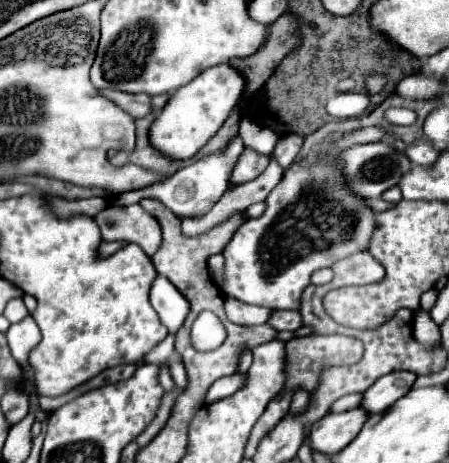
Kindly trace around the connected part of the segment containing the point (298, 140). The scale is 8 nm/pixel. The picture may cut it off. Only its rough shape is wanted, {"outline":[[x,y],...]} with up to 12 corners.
{"outline":[[287,135],[273,155],[283,169],[295,161],[303,135]]}

